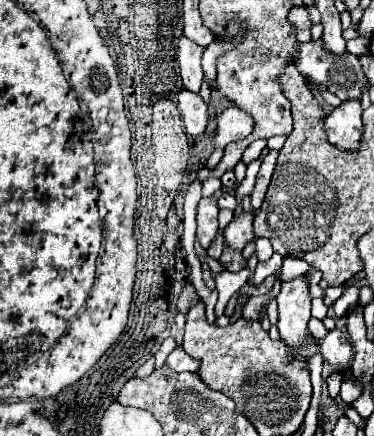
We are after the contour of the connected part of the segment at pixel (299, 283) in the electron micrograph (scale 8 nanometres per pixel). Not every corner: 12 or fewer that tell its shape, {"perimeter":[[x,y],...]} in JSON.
{"perimeter":[[305,276],[281,282],[279,334],[305,360],[319,352],[303,346],[311,318]]}

